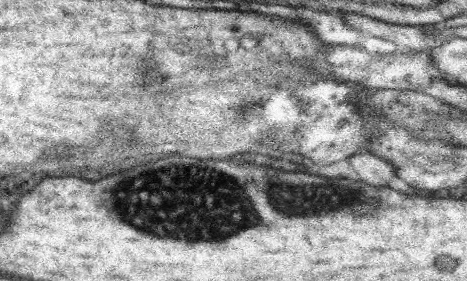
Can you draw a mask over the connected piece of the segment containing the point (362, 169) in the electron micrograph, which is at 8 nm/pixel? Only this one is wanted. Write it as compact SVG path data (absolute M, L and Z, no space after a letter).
M372 154L352 156L348 162L352 170L360 176L360 180L372 182L375 187L389 187L388 181L394 178L394 166Z

